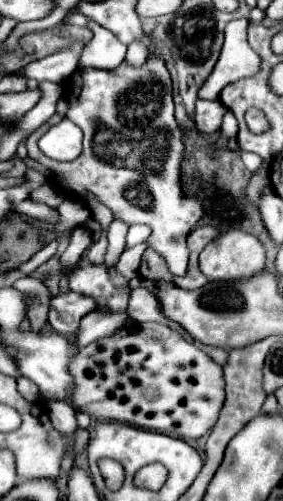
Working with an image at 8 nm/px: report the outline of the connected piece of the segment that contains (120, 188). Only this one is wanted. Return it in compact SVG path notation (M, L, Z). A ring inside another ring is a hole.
M151 54L147 58L147 62L139 68L129 66L127 62L123 62L115 70L77 68L69 76L69 80L63 84L63 98L69 104L65 116L59 116L59 114L51 116L41 128L37 128L37 132L33 132L27 138L29 158L43 164L45 168L49 168L53 172L59 188L63 188L63 190L67 188L83 200L87 200L87 194L95 196L103 206L107 206L113 212L115 218L123 220L127 226L147 224L151 228L151 236L143 244L123 252L123 256L119 258L115 266L117 272L128 280L138 276L141 256L149 246L167 260L167 266L175 276L183 276L187 270L187 256L189 256L185 240L187 240L189 232L193 230L195 222L203 216L201 202L197 198L187 198L179 188L179 152L183 152L183 130L179 128L179 124L175 122L175 116L173 116L173 100L171 100L169 84L167 82L155 84L155 78L159 80L161 78L159 74L163 74L163 72L155 70L157 56L159 54ZM61 118L69 118L73 124L77 124L83 130L83 152L73 162L49 160L37 146L37 140L43 136L43 132L47 132L47 128L57 124Z

